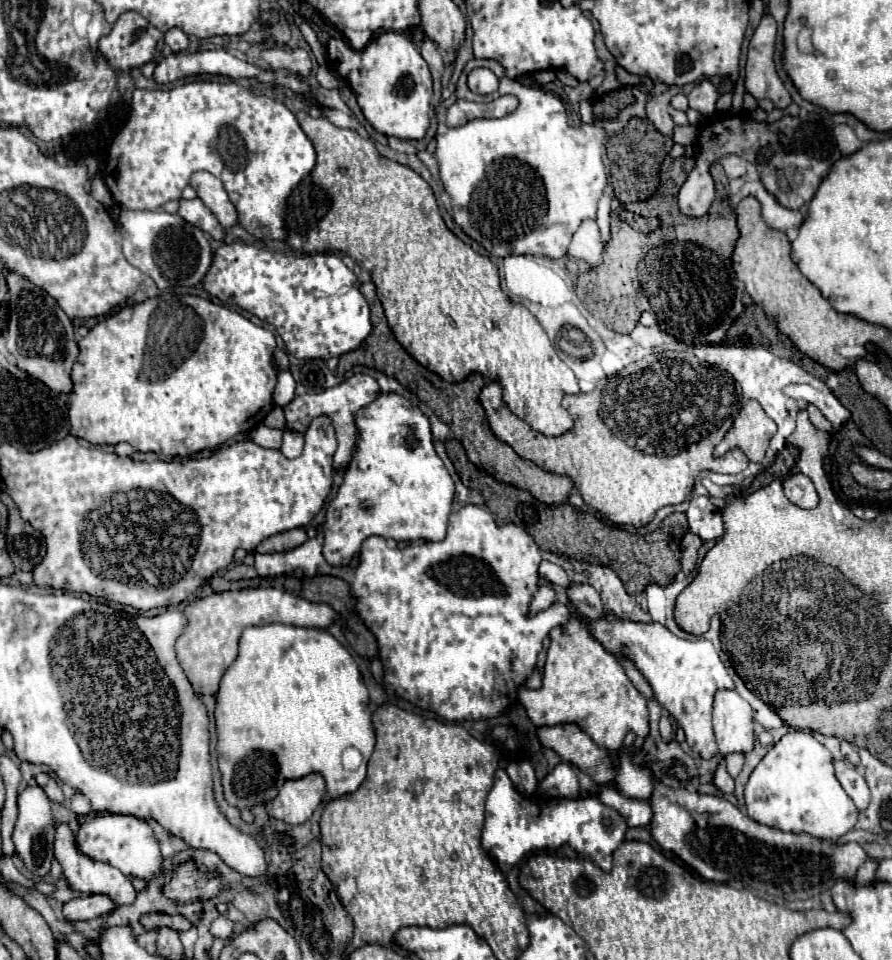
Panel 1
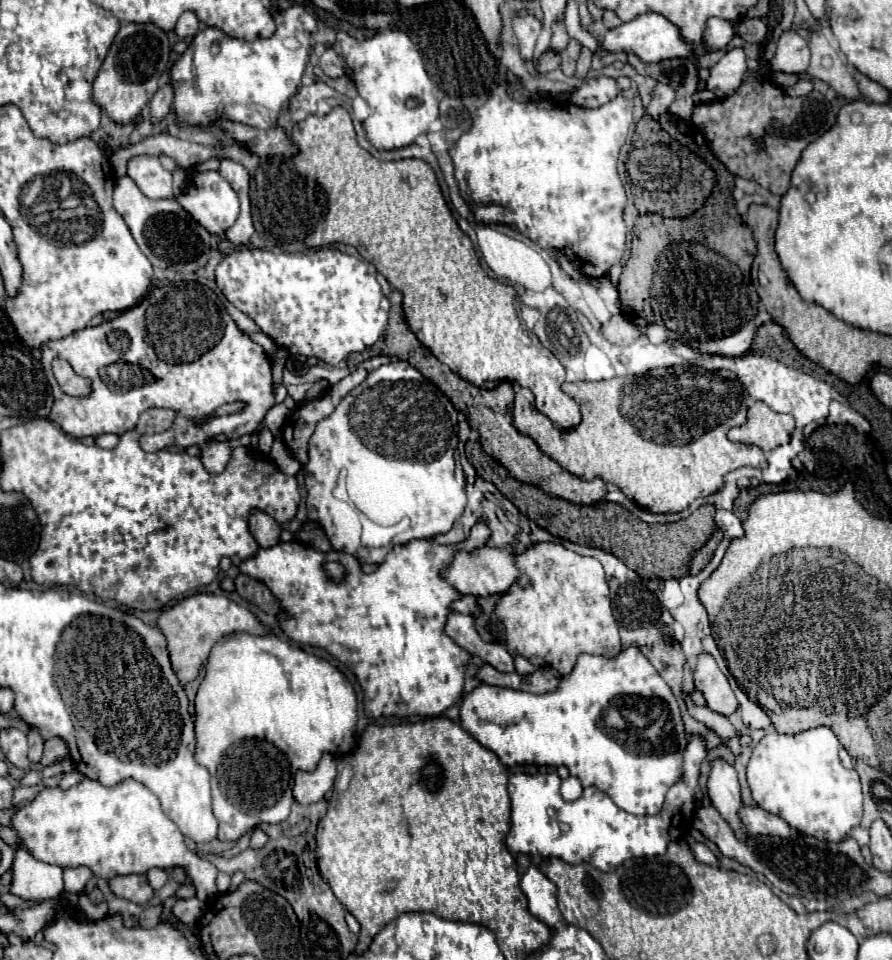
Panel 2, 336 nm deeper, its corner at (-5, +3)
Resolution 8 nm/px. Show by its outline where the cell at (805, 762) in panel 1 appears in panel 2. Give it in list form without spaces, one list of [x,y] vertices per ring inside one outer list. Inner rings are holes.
[[[773,725],[765,729],[762,741],[754,747],[748,763],[748,785],[752,797],[764,811],[784,817],[794,829],[806,835],[820,835],[824,841],[842,841],[862,817],[862,789],[856,771],[848,771],[838,759],[838,739],[828,727],[808,729],[796,735],[780,735]]]

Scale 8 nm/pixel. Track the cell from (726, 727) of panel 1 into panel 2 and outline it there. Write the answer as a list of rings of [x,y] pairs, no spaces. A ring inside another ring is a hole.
[[[700,653],[692,675],[694,687],[704,695],[708,709],[720,715],[732,715],[736,711],[738,701],[734,697],[734,691],[730,689],[726,675],[718,669],[712,655]]]

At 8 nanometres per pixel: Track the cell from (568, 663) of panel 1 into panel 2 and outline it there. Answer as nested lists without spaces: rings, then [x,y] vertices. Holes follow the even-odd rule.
[[[536,543],[516,555],[514,563],[520,577],[492,611],[492,617],[504,623],[502,643],[508,651],[536,665],[548,661],[560,675],[568,675],[580,653],[614,657],[622,649],[600,561],[568,551],[560,543]]]

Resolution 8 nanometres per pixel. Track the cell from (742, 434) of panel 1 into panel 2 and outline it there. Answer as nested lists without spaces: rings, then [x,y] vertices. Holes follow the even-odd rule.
[[[756,401],[748,409],[748,421],[742,427],[728,431],[730,441],[758,445],[764,453],[790,441],[794,431],[794,417],[772,411],[764,401]]]

